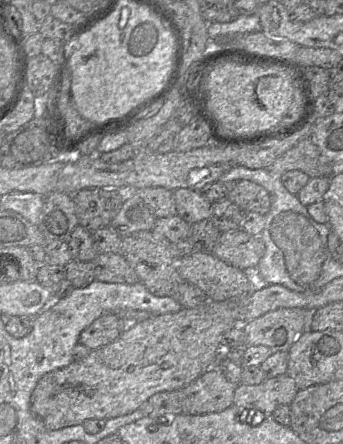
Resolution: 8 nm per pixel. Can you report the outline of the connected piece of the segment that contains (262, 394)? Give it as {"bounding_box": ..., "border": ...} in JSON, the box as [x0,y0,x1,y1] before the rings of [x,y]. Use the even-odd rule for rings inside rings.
{"bounding_box":[233,374,298,416],"border":[[[288,374],[267,378],[258,385],[238,384],[233,406],[239,411],[258,409],[266,416],[278,406],[290,405],[298,390]]]}

